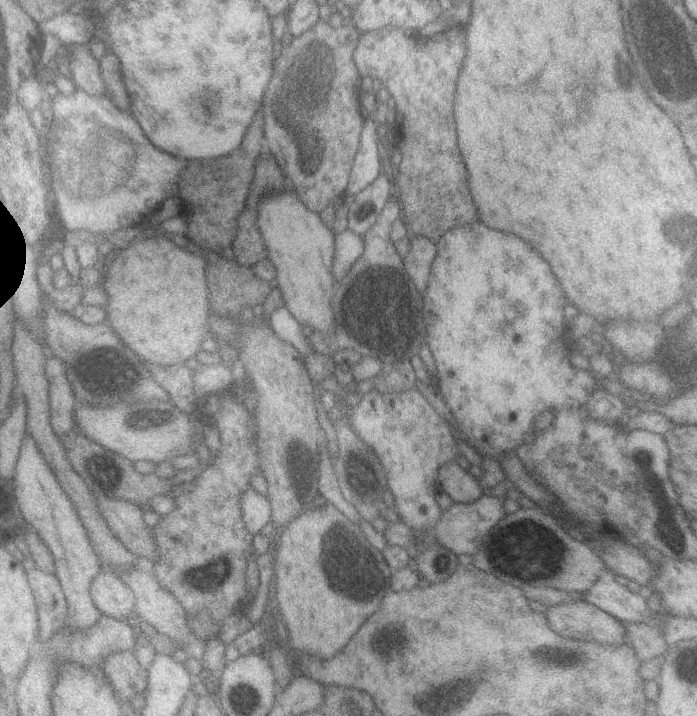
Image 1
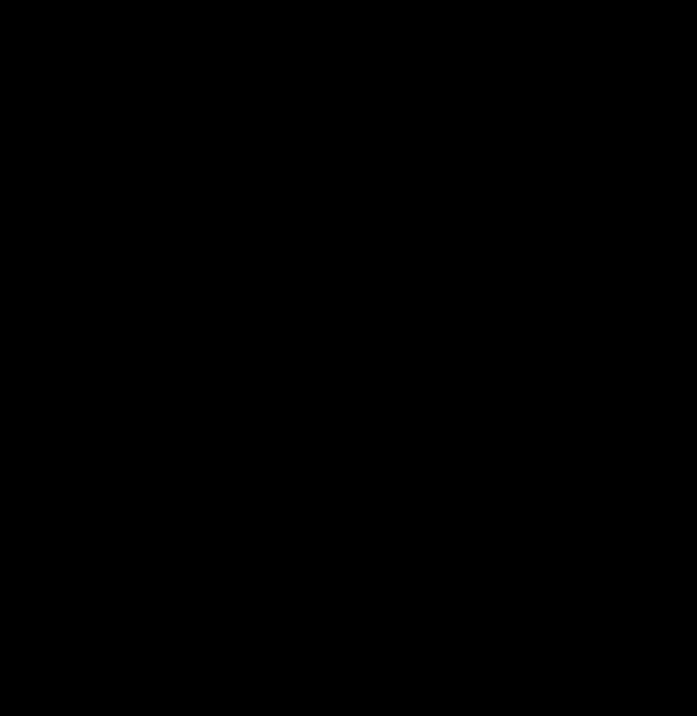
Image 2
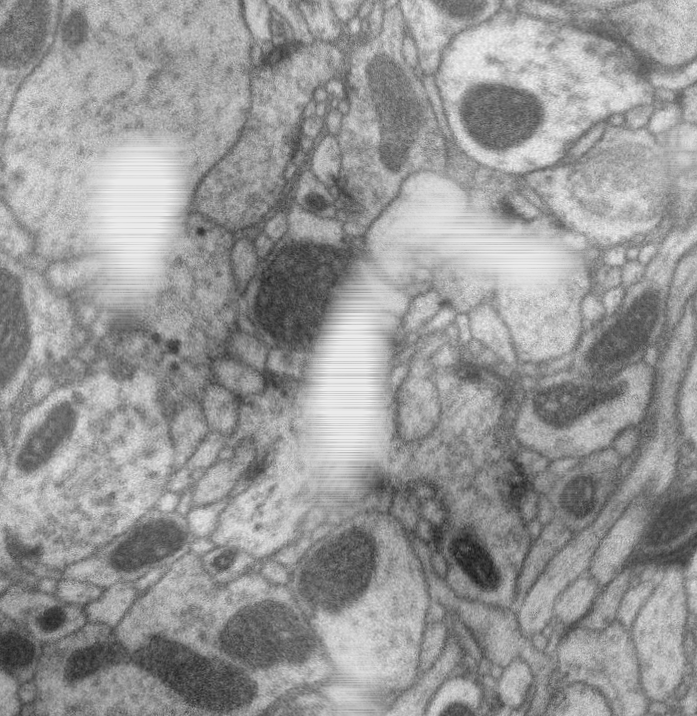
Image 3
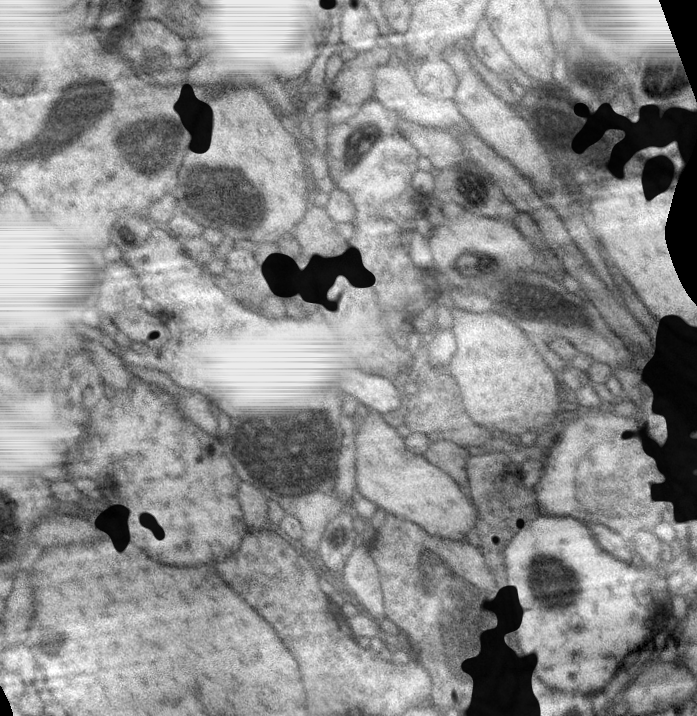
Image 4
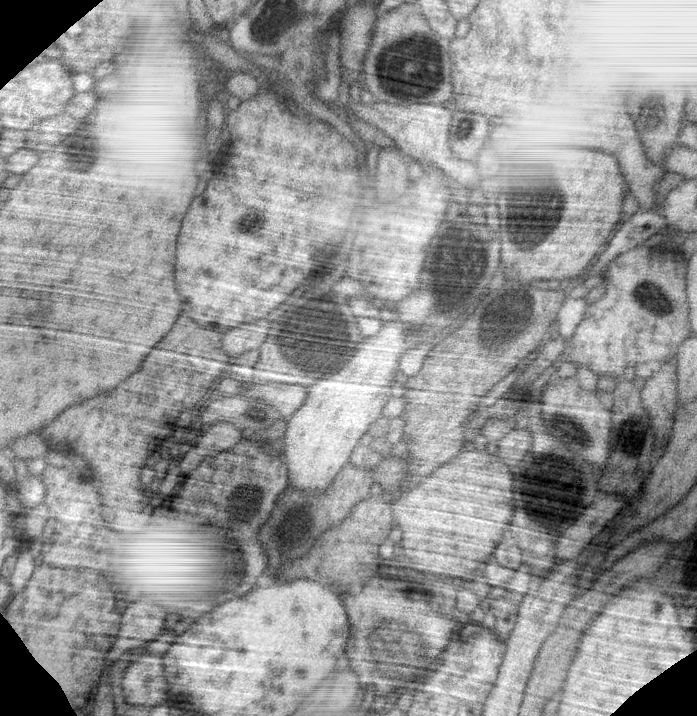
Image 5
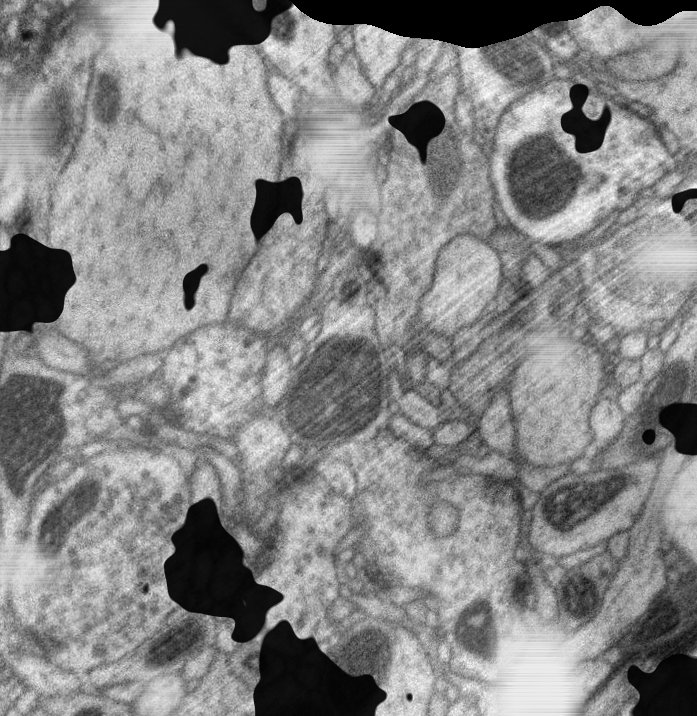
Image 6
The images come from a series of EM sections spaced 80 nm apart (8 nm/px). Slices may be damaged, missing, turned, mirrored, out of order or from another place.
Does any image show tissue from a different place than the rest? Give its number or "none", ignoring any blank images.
none

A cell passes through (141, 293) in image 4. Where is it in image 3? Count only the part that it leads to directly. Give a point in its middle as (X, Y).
(206, 517)

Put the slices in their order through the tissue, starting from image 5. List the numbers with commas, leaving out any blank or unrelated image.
5, 1, 4, 3, 6

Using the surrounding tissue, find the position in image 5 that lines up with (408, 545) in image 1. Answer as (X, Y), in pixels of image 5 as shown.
(476, 166)

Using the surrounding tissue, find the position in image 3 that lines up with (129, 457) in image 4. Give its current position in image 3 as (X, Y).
(155, 343)

